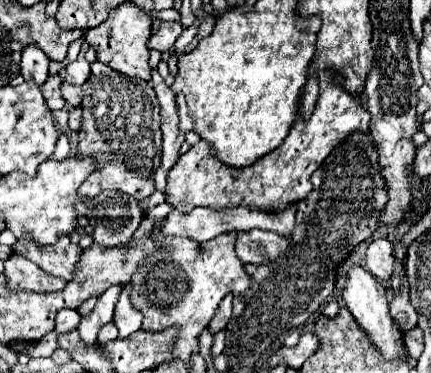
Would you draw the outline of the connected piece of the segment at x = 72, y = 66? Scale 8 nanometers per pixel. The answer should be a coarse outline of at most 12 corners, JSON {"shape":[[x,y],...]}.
{"shape":[[85,51],[65,67],[65,83],[83,85],[89,77]]}

